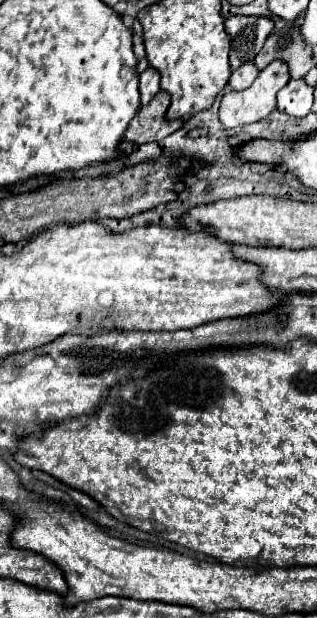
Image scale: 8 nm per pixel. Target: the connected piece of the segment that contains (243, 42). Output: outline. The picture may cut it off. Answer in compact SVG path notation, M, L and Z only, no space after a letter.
M231 16L225 20L225 30L231 38L231 70L237 70L241 64L255 60L273 30L273 22L257 16Z

